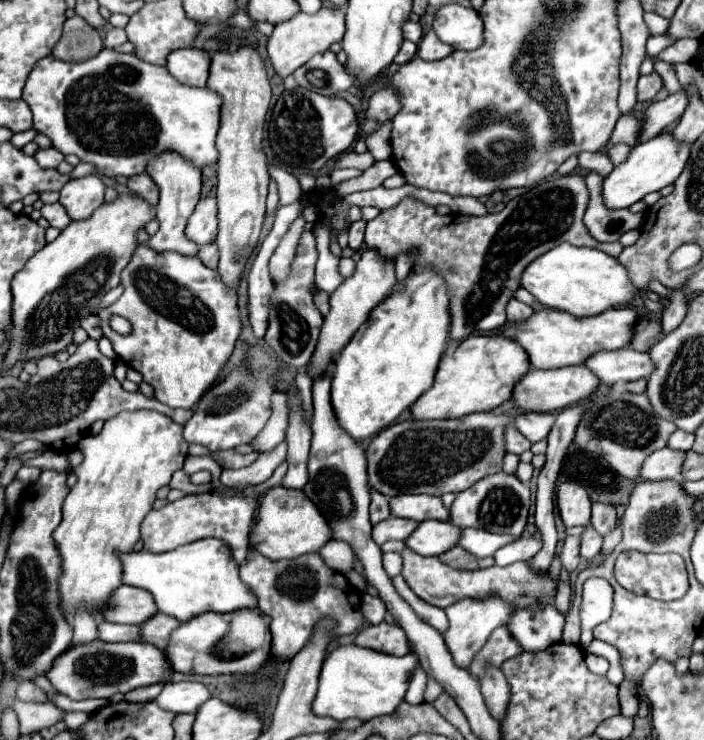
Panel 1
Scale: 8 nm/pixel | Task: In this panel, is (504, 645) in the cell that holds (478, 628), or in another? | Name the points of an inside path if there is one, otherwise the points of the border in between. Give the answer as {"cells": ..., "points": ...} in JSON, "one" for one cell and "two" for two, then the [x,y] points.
{"cells":"two","points":[[468,669],[476,654],[484,647],[488,638],[492,635],[492,632],[496,628],[507,626]]}

